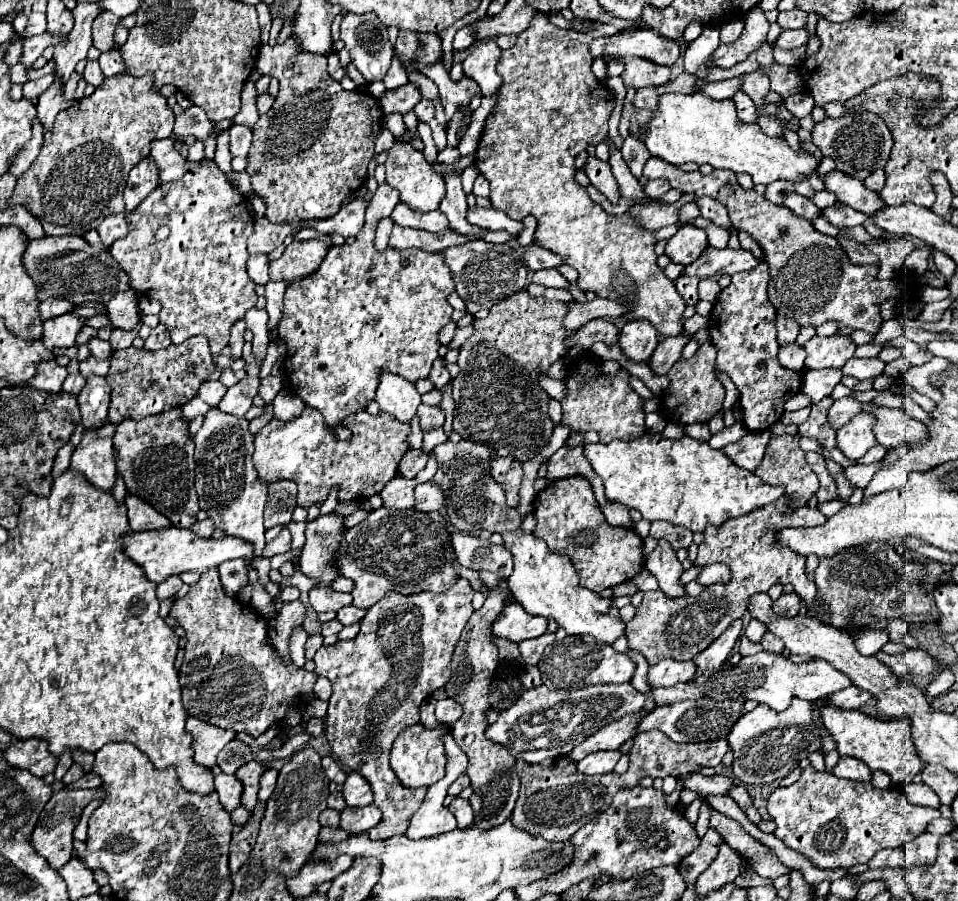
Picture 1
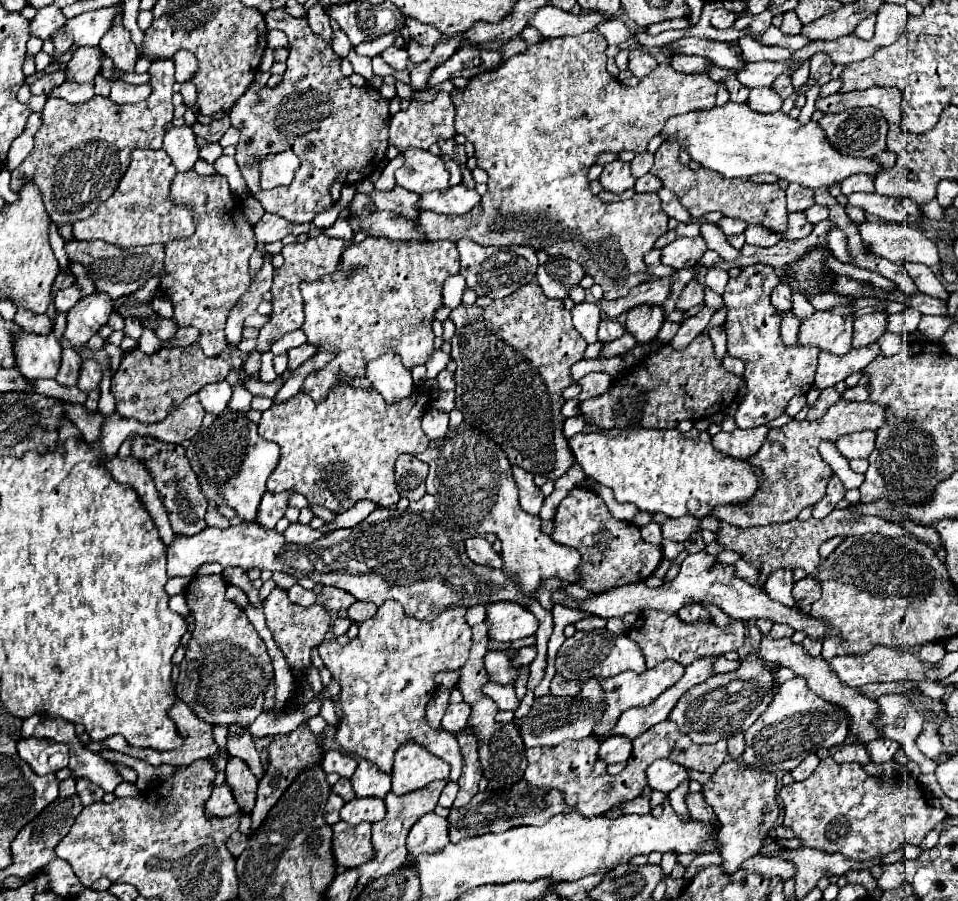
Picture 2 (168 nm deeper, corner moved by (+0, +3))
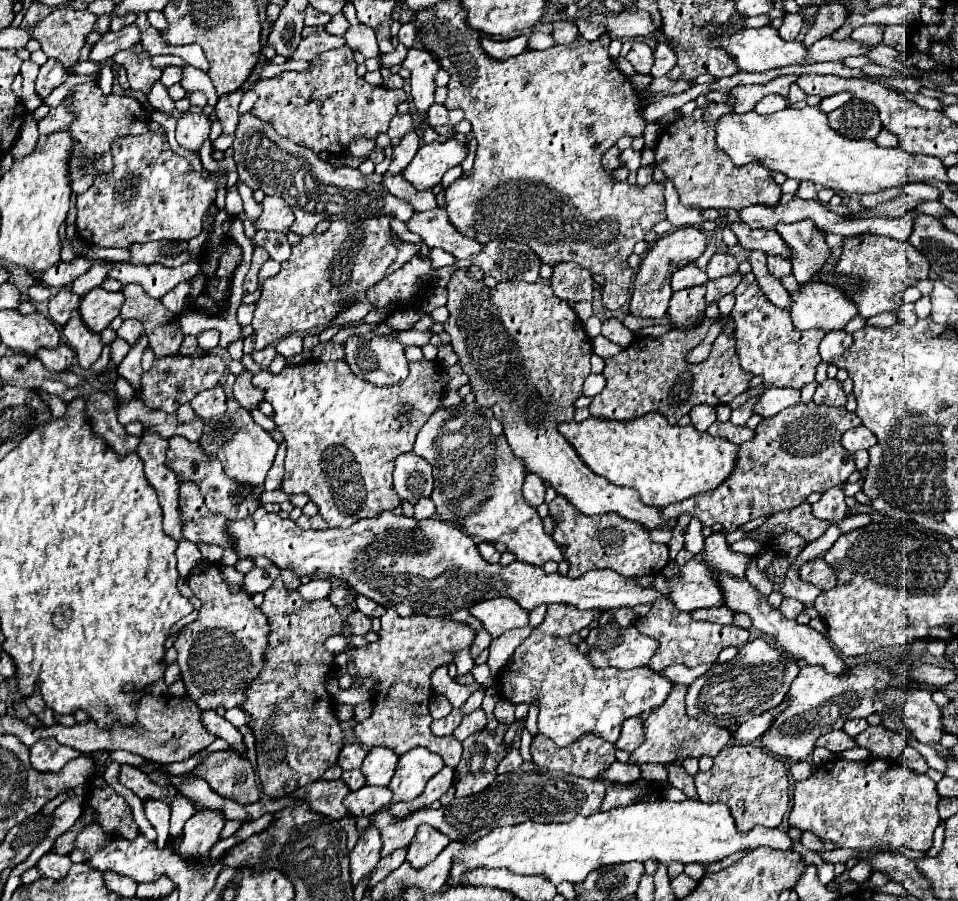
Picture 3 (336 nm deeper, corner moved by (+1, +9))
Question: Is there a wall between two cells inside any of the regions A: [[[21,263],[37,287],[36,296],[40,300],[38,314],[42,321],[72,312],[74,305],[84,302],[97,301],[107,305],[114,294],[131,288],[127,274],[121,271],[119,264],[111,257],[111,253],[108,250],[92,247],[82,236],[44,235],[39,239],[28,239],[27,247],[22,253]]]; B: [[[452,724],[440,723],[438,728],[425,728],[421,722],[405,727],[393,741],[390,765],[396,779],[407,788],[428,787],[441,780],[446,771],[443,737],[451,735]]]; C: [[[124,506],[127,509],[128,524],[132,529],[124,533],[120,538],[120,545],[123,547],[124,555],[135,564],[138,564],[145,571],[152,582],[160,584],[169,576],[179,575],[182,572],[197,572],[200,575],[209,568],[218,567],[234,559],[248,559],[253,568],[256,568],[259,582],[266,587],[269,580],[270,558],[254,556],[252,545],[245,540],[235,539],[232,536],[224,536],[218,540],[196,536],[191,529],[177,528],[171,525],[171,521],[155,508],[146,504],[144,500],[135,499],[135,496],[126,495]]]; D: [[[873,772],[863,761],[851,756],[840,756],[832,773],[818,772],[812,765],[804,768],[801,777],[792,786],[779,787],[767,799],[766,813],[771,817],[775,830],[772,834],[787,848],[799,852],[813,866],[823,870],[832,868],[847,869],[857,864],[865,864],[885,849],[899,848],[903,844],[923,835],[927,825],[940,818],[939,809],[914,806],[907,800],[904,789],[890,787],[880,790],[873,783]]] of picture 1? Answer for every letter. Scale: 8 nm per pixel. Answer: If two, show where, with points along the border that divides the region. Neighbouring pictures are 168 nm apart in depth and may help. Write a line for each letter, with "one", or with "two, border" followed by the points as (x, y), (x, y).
A: two, border (40, 301), (47, 297), (59, 297), (68, 299), (73, 305)
B: one
C: two, border (172, 525), (160, 529), (132, 531)
D: two, border (832, 772), (834, 775), (846, 777), (854, 781), (870, 782)

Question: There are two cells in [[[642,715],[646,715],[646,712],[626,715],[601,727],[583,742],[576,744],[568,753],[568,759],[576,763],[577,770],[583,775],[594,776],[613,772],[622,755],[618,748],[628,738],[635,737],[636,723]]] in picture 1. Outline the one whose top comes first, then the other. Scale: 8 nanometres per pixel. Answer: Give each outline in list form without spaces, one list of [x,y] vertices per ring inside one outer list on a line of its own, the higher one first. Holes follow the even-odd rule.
[[[639,711],[631,715],[623,716],[607,726],[601,727],[585,738],[580,744],[576,744],[568,753],[567,757],[572,763],[580,762],[588,754],[601,750],[618,750],[628,738],[634,738],[636,733],[636,723],[640,716],[646,715],[645,711]]]
[[[601,750],[588,754],[586,758],[576,762],[576,768],[583,775],[602,775],[614,771],[615,765],[621,758],[618,750]]]

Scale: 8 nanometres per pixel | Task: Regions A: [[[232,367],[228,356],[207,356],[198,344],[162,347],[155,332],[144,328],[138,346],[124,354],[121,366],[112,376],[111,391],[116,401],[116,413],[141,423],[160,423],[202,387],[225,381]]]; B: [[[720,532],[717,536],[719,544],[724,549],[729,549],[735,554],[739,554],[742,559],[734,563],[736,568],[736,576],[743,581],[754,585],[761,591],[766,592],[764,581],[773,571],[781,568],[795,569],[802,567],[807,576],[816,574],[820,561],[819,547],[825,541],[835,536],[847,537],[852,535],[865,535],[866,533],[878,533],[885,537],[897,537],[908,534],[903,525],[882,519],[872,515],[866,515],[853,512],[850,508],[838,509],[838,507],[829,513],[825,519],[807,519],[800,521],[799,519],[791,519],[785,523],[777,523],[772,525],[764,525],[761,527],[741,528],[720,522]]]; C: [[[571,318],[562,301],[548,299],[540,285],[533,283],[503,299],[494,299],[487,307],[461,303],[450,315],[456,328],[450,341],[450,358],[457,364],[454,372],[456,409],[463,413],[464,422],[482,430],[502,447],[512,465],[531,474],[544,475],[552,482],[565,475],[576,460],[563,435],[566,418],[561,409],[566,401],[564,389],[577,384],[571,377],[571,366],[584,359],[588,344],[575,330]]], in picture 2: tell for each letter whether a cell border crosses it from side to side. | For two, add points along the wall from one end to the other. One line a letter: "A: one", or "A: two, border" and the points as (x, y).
A: two, border (136, 347), (147, 355), (162, 348)
B: two, border (742, 559), (746, 560), (758, 571), (759, 580), (763, 583)
C: one

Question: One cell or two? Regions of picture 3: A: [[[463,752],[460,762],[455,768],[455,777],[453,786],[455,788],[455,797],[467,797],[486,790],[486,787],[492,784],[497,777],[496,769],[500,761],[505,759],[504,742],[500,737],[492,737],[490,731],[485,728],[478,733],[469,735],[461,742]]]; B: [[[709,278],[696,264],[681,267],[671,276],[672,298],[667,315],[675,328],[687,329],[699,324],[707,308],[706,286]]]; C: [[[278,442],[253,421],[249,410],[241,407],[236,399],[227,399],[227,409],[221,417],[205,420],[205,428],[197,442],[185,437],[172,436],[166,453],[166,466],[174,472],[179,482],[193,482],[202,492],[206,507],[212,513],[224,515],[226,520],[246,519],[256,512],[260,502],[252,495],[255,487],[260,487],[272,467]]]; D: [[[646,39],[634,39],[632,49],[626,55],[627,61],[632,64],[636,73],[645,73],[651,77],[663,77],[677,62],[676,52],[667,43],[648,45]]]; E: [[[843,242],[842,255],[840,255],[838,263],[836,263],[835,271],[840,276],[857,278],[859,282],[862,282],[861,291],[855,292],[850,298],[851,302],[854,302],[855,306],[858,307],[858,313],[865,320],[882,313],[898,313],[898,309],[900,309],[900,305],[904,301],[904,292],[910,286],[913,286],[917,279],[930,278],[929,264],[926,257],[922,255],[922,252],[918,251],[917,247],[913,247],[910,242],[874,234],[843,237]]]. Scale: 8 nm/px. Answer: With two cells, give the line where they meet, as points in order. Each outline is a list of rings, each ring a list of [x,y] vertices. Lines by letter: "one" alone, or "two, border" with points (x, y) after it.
A: one
B: two, border (704, 285), (698, 284), (673, 292)
C: two, border (197, 442), (203, 451), (220, 463), (227, 475), (252, 489)
D: two, border (654, 45), (653, 64), (650, 73)
E: one

